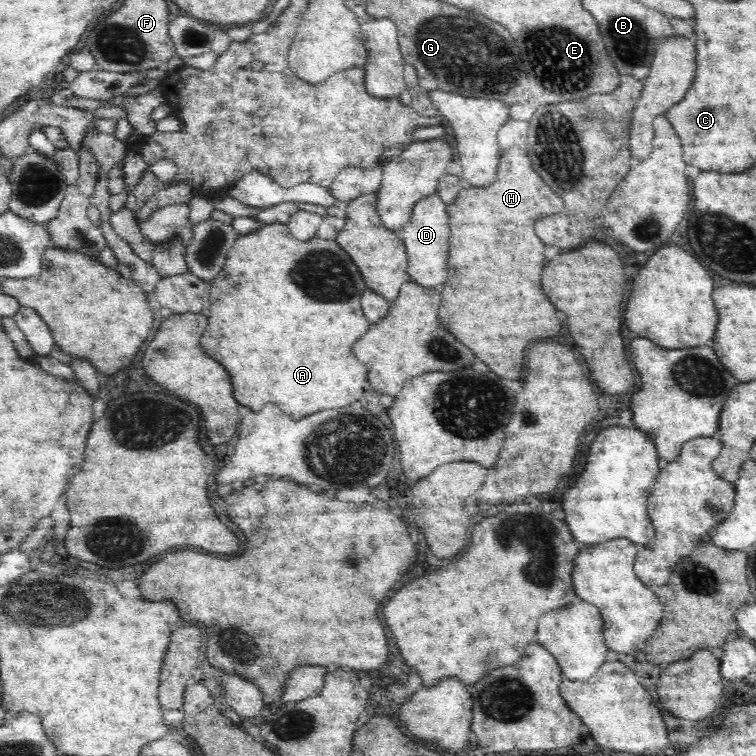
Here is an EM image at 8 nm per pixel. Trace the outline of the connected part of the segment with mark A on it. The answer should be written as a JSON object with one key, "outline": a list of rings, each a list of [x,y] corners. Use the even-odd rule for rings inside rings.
{"outline":[[[263,224],[250,234],[239,236],[234,241],[223,269],[215,279],[211,280],[210,286],[210,315],[207,316],[209,323],[201,336],[200,346],[208,356],[218,360],[230,372],[234,396],[242,406],[248,406],[248,408],[252,408],[252,411],[258,412],[258,408],[264,408],[264,404],[272,402],[272,404],[278,404],[278,408],[282,408],[288,416],[294,416],[298,420],[298,418],[310,416],[318,410],[344,408],[344,406],[348,406],[356,400],[356,396],[360,394],[360,390],[366,382],[366,374],[369,373],[368,367],[364,366],[364,363],[352,354],[354,342],[360,340],[371,326],[371,322],[364,316],[360,304],[360,298],[362,298],[362,293],[367,286],[360,269],[356,266],[352,257],[337,243],[336,239],[326,240],[321,237],[314,237],[304,242],[292,236],[287,224]]]}

